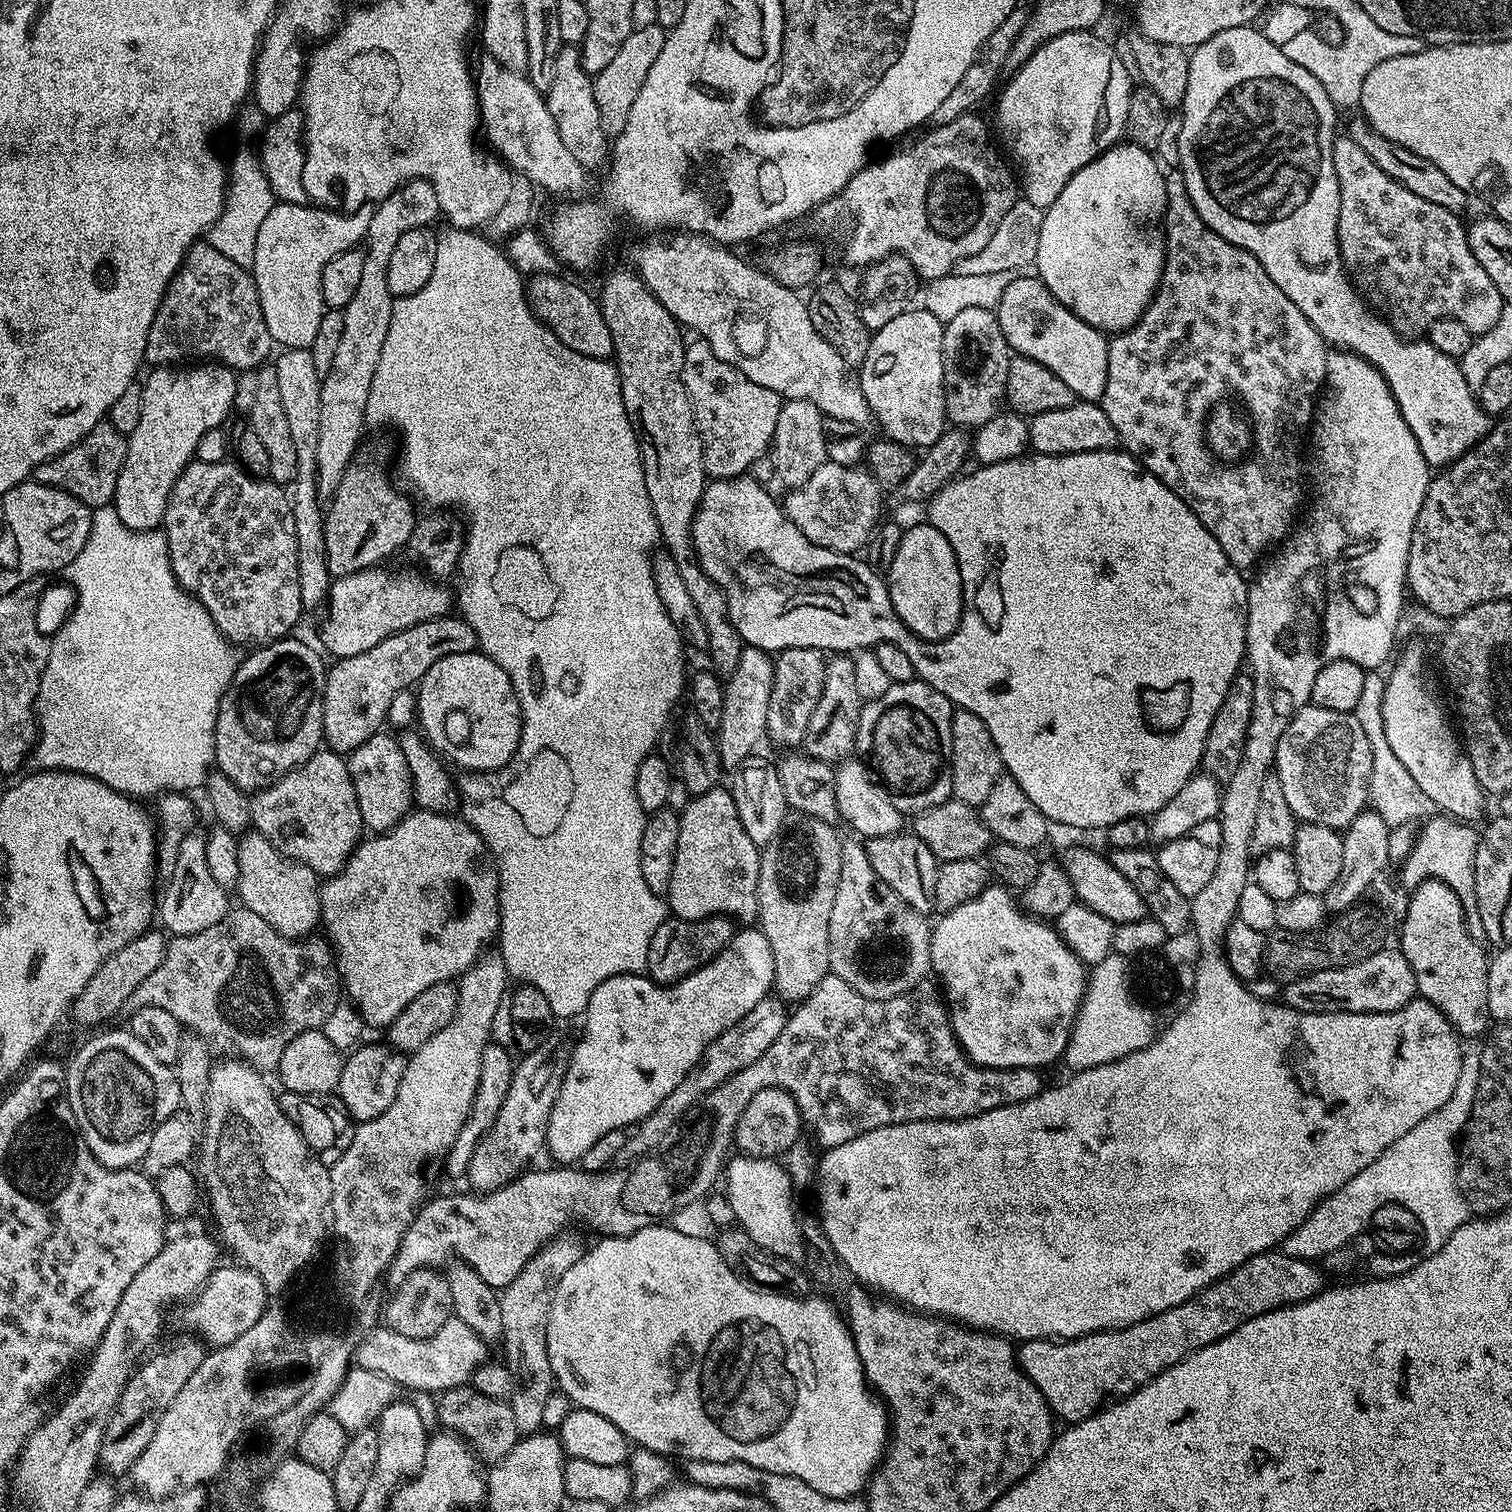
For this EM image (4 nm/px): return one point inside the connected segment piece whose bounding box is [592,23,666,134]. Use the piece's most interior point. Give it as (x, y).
(615, 88)

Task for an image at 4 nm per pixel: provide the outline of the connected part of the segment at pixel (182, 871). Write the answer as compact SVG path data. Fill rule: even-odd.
M194 831L186 838L182 838L182 846L178 846L178 862L174 862L174 874L167 877L165 884L168 885L164 888L164 897L161 895L158 900L159 923L161 920L165 924L163 927L172 936L189 936L202 930L210 930L210 926L222 922L222 918L230 910L229 893L221 884L214 882L213 876L210 875L210 866L206 866L206 839L200 835L199 831Z

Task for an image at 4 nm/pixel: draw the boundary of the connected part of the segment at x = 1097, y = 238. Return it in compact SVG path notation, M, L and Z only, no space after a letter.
M1117 143L1082 166L1082 170L1066 182L1066 190L1054 198L1044 213L1035 271L1062 306L1078 314L1082 322L1105 334L1125 332L1140 321L1156 293L1164 269L1162 221L1166 210L1165 173L1160 172L1152 156L1155 155L1149 149L1140 148L1137 144Z

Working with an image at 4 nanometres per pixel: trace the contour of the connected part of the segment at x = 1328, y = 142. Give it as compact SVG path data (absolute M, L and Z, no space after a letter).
M1256 26L1222 30L1218 34L1214 34L1214 38L1206 38L1206 42L1191 49L1188 60L1189 74L1187 75L1185 96L1178 107L1180 133L1176 136L1176 152L1180 155L1178 171L1184 175L1186 190L1190 194L1190 202L1194 202L1194 210L1198 210L1198 218L1202 218L1202 222L1206 222L1206 226L1210 226L1210 230L1214 230L1214 234L1226 238L1226 242L1230 242L1234 246L1246 250L1254 258L1258 258L1262 270L1266 270L1266 274L1270 274L1270 278L1274 278L1274 286L1278 286L1278 290L1282 290L1282 294L1286 294L1286 298L1290 298L1290 302L1294 302L1294 306L1298 306L1298 310L1302 310L1302 314L1306 314L1310 326L1314 326L1314 330L1318 330L1318 334L1324 339L1325 344L1333 349L1352 352L1355 356L1360 356L1382 374L1382 378L1388 383L1398 402L1398 410L1402 414L1406 426L1410 428L1410 434L1414 434L1414 438L1422 450L1422 458L1426 458L1429 466L1436 470L1443 469L1453 460L1457 460L1459 456L1470 451L1471 448L1475 448L1489 430L1490 417L1487 412L1481 410L1477 393L1466 382L1460 369L1459 359L1442 354L1442 350L1434 350L1434 346L1428 343L1427 339L1405 338L1396 333L1385 322L1383 316L1377 314L1365 303L1360 293L1357 292L1352 279L1348 276L1348 271L1344 269L1342 254L1338 246L1340 187L1338 186L1338 174L1334 174L1334 162L1332 161L1332 141L1338 135L1338 129L1336 129L1338 109L1326 94L1326 90L1322 90L1322 82L1318 82L1318 78L1314 78L1314 74L1310 74L1310 70L1302 70L1302 66L1298 66L1298 62L1290 62L1290 58L1286 58L1283 47L1270 42L1270 38L1266 38L1264 31Z

